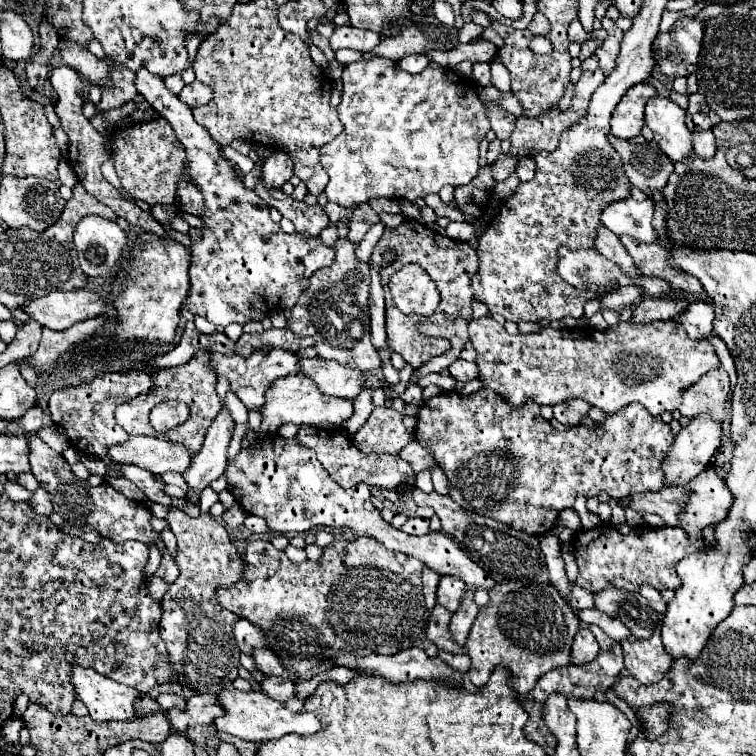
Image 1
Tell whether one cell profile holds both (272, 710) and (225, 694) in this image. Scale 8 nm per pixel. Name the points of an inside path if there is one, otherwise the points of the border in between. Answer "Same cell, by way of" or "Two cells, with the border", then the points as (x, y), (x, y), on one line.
Same cell, by way of (229, 701)

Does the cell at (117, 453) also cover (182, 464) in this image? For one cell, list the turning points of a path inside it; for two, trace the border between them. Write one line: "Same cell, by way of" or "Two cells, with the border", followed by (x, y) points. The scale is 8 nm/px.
Same cell, by way of (149, 458)

